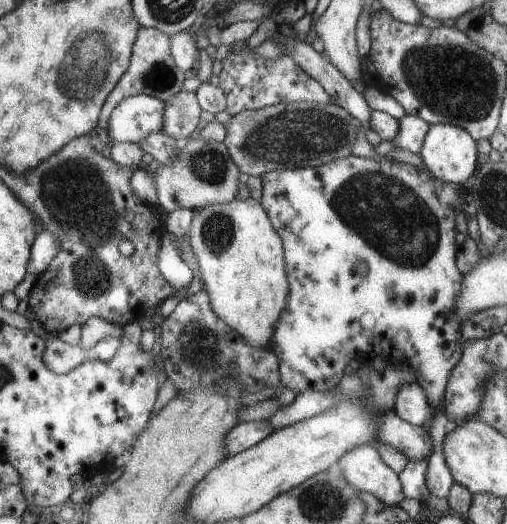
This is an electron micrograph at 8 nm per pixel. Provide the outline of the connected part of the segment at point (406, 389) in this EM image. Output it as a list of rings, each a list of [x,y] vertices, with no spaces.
[[[415,381],[399,386],[393,409],[402,420],[416,426],[421,426],[422,421],[434,411],[426,402],[424,391]]]

